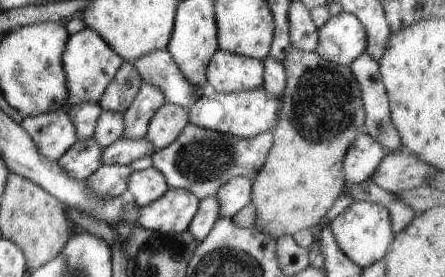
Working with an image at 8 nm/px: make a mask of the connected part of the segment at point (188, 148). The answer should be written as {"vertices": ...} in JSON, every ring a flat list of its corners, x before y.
{"vertices":[[188,123,167,147,154,151,151,157,152,166,165,176,170,188,190,191,202,200,209,195,215,195,222,185,234,177,253,180,265,165,273,140,272,131,264,131,252,138,239,139]]}

